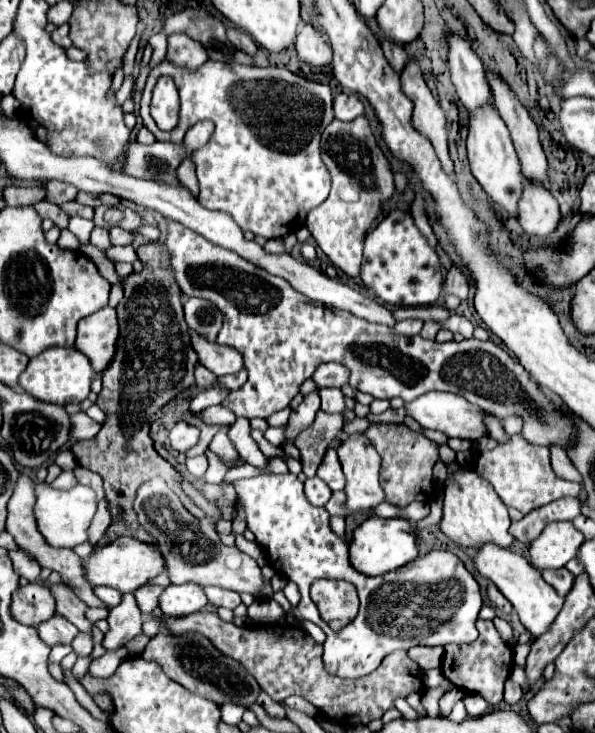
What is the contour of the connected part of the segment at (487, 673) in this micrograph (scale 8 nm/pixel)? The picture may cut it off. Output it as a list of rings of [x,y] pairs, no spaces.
[[[478,620],[476,628],[480,636],[466,646],[444,646],[444,660],[442,660],[442,674],[456,684],[464,692],[480,694],[490,706],[502,702],[504,682],[512,670],[512,648],[500,638],[494,624],[490,620]]]

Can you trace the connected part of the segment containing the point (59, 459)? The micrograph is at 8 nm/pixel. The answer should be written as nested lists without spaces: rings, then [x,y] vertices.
[[[64,448],[64,450],[56,456],[56,464],[58,464],[62,470],[74,470],[74,468],[78,466],[74,454],[72,454],[68,448]]]

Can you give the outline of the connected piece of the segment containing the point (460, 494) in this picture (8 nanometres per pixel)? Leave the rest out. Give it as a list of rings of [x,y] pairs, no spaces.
[[[456,460],[448,462],[446,468],[452,478],[446,480],[446,488],[444,488],[444,516],[440,522],[440,530],[450,540],[454,540],[470,558],[476,554],[478,544],[486,544],[486,542],[494,542],[502,548],[510,548],[514,538],[508,532],[510,528],[508,508],[496,496],[496,492],[492,492],[488,480],[478,476],[474,470],[462,468]]]

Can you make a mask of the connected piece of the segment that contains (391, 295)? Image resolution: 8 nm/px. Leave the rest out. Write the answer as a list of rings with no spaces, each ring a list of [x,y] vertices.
[[[392,210],[380,226],[366,236],[364,260],[360,268],[360,280],[366,288],[392,306],[430,306],[442,292],[442,272],[438,268],[440,258],[430,248],[426,236],[420,234],[410,212]]]

